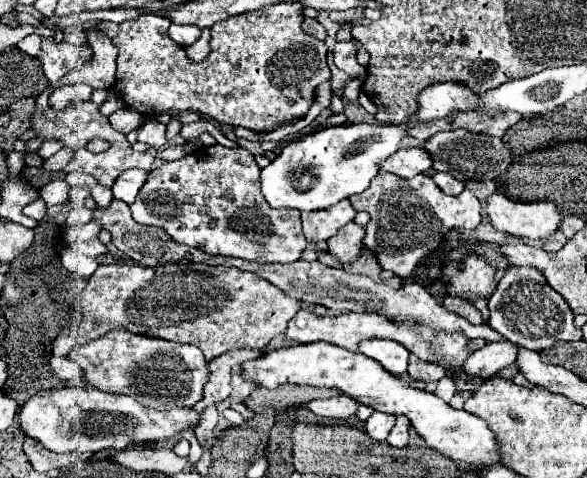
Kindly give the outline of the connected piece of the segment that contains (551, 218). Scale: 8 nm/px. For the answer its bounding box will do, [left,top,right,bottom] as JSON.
[487,191,561,241]

